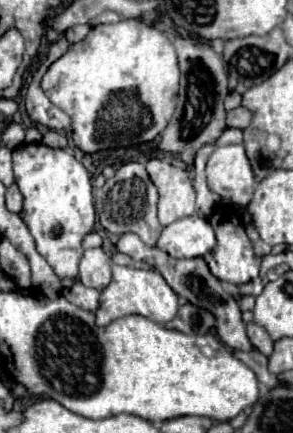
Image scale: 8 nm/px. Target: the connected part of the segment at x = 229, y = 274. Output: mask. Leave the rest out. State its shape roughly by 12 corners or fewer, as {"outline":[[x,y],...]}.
{"outline":[[210,215],[216,247],[204,255],[220,281],[258,277],[246,229],[236,215]]}

